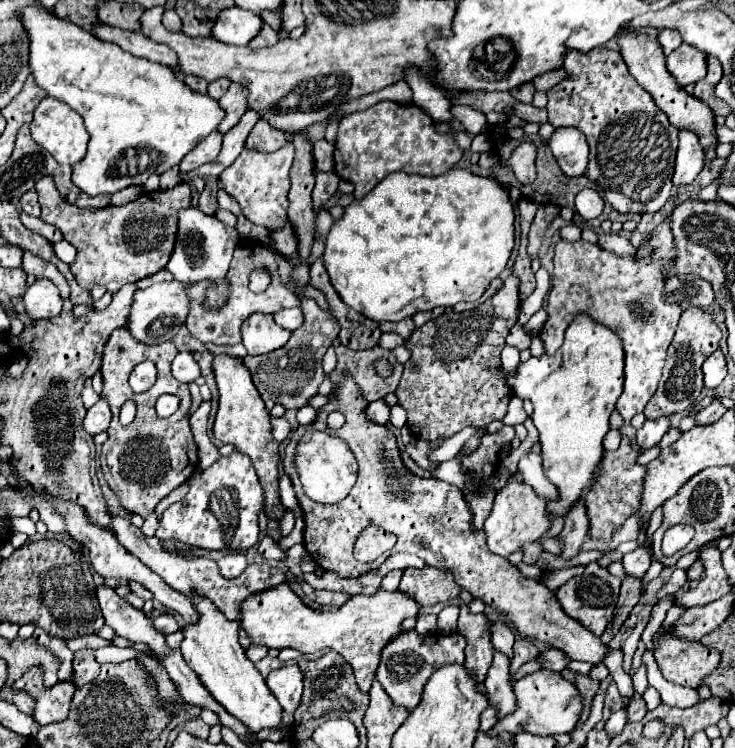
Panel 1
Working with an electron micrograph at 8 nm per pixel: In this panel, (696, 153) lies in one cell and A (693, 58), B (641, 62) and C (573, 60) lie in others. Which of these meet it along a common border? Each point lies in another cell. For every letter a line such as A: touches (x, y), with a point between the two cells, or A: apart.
A: apart
B: touches (698, 139)
C: touches (675, 158)

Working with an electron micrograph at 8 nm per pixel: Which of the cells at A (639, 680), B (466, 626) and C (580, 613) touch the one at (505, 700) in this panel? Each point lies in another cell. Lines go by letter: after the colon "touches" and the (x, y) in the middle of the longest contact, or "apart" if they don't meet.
A: apart
B: touches (490, 665)
C: apart

